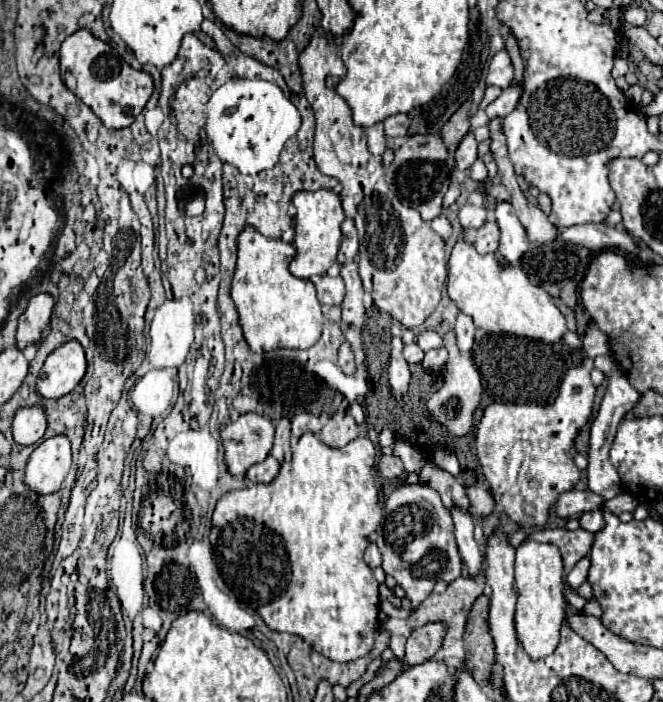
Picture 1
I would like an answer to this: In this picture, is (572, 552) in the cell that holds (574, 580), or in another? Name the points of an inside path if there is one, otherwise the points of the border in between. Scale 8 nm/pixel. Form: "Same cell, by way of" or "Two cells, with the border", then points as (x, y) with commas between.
Two cells, with the border (565, 575), (567, 575), (574, 568), (574, 566), (582, 558), (584, 558), (584, 556), (589, 555)

